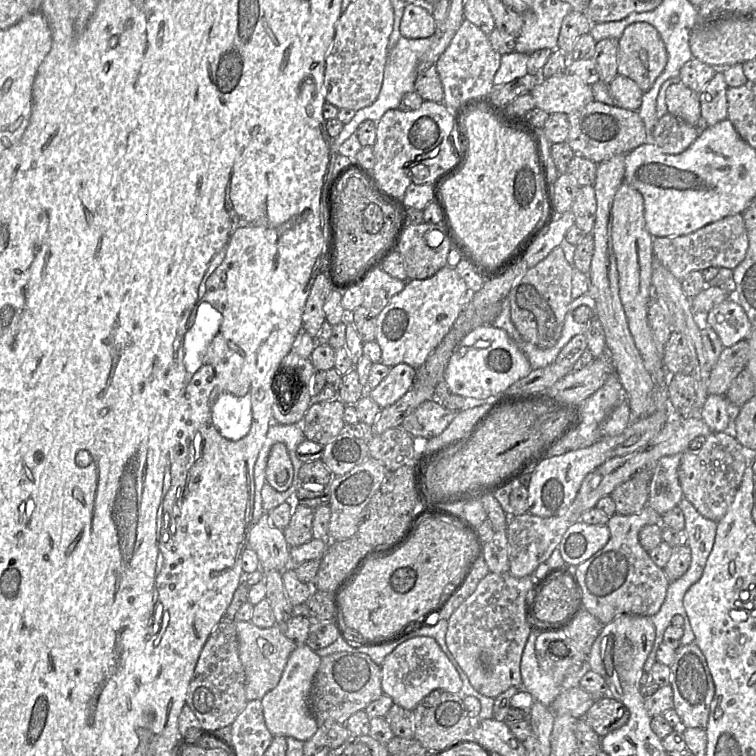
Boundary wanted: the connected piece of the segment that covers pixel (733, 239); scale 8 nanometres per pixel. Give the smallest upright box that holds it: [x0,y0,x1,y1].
[653,214,748,281]

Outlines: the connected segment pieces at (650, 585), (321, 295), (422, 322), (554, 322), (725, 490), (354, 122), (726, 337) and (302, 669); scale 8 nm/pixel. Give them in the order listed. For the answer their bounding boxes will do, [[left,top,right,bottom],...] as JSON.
[[571,506,670,625],[302,272,331,338],[376,266,471,369],[508,246,573,349],[679,432,752,521],[334,35,436,147],[706,298,753,348],[261,646,321,741]]

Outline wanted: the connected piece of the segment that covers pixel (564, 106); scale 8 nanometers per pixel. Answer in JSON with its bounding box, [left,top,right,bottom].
[530,72,594,114]

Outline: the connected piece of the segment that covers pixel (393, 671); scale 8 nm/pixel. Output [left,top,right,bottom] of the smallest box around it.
[380,636,463,711]

